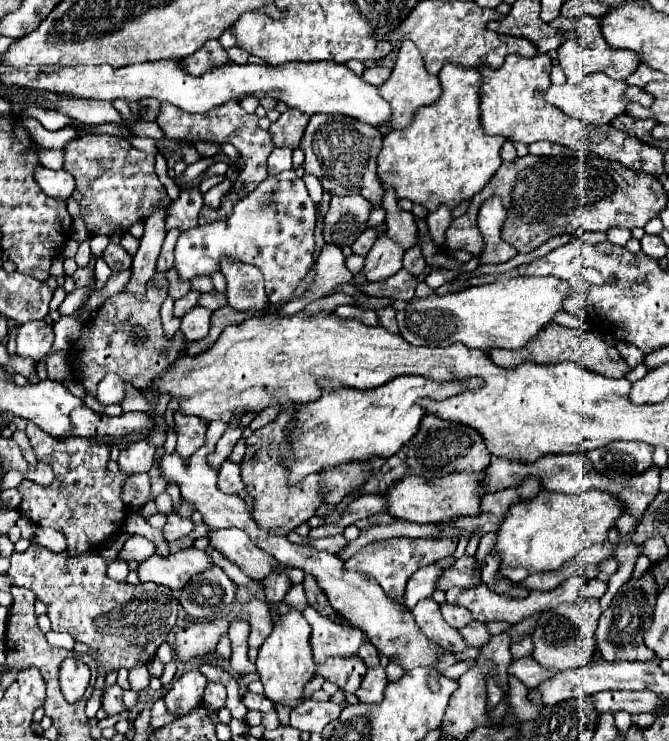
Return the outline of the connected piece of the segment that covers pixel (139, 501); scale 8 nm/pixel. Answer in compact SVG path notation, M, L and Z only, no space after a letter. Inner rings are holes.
M135 473L123 487L123 503L129 509L141 509L151 499L151 483L147 473Z

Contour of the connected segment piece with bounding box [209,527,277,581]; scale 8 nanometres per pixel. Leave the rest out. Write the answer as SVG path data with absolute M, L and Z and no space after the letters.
M233 527L211 529L209 541L229 561L237 563L241 567L241 571L245 575L249 575L251 579L261 581L265 575L269 575L273 571L273 567L277 567L275 565L277 561L273 559L273 555L255 547L241 529L233 529Z

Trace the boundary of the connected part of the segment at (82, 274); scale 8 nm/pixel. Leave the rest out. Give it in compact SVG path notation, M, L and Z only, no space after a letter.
M87 265L87 267L77 267L77 271L73 273L73 279L75 279L75 287L85 287L91 283L91 277L93 277L93 269Z

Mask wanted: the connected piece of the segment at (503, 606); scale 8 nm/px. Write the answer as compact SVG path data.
M571 577L567 581L563 581L559 587L547 591L547 593L541 593L541 591L531 591L527 597L523 599L509 599L507 595L499 595L495 591L491 591L487 585L477 585L477 587L469 587L461 593L457 605L463 605L467 607L471 613L473 613L473 619L475 621L483 621L483 623L489 623L489 621L507 621L511 625L517 625L521 623L523 619L535 615L535 613L541 613L541 611L551 611L555 609L557 605L561 603L577 603L581 599L581 589L585 585L585 577Z

